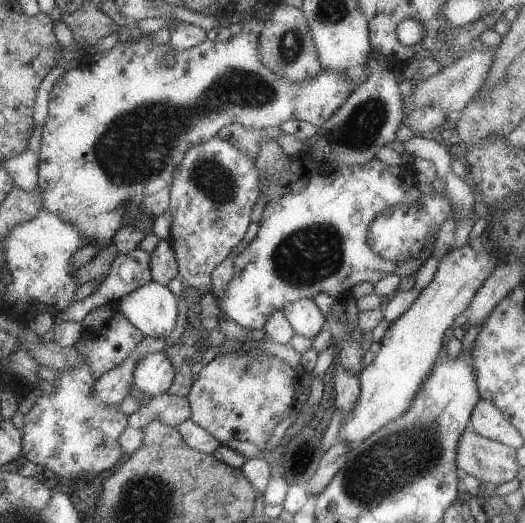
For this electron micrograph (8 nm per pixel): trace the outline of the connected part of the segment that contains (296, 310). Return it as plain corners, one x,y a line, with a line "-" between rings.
302,298
283,305
283,314
291,325
293,334
315,338
324,329
325,315
314,300

